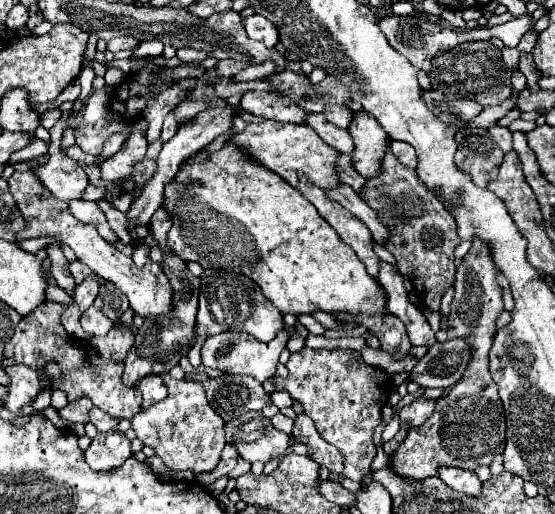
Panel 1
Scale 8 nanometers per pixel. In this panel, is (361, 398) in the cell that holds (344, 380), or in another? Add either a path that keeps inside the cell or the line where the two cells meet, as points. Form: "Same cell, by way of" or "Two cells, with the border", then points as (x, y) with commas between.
Same cell, by way of (350, 393)

